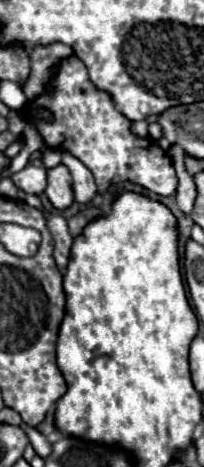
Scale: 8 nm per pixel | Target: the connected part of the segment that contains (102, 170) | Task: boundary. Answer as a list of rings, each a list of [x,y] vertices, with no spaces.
[[[77,56],[59,64],[55,94],[39,96],[29,106],[25,106],[21,114],[27,114],[29,108],[49,108],[53,112],[53,124],[39,122],[39,132],[43,140],[49,148],[65,150],[77,156],[93,172],[99,192],[107,190],[111,182],[131,180],[159,196],[175,194],[177,174],[171,158],[167,158],[167,154],[159,148],[157,142],[153,144],[151,138],[143,140],[131,136],[131,122],[111,104],[111,96],[107,96],[107,92],[99,92],[91,84],[87,68]]]

